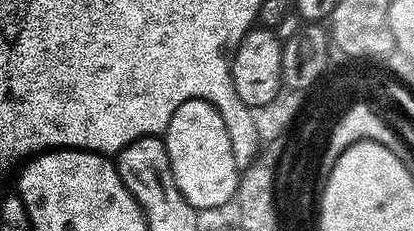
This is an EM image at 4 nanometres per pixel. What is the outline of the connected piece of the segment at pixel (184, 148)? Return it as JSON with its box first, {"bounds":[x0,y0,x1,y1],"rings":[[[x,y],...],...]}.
{"bounds":[164,97,240,213],"rings":[[[191,97],[172,113],[164,132],[168,161],[172,165],[172,177],[180,193],[199,212],[206,213],[213,207],[222,207],[235,198],[240,168],[232,153],[232,141],[228,141],[228,129],[224,117],[205,97]]]}

